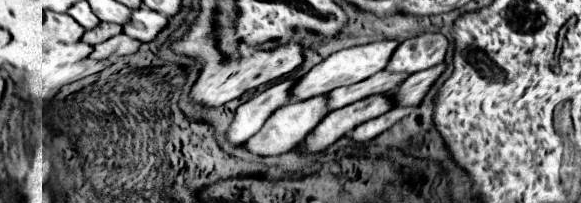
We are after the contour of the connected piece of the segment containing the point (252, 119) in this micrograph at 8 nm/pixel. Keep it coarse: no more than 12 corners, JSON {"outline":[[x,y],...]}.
{"outline":[[293,81],[277,83],[239,105],[225,133],[241,145],[269,113],[289,101]]}

